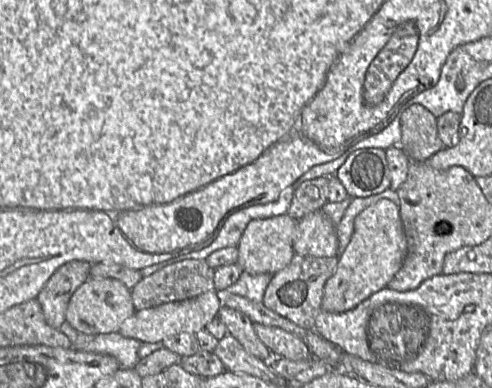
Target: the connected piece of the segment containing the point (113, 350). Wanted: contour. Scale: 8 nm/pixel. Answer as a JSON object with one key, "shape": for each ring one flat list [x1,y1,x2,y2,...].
{"shape":[[118,332,100,334,80,351,106,354,117,359,121,370,133,369,140,360,138,350,144,342,127,338]]}

